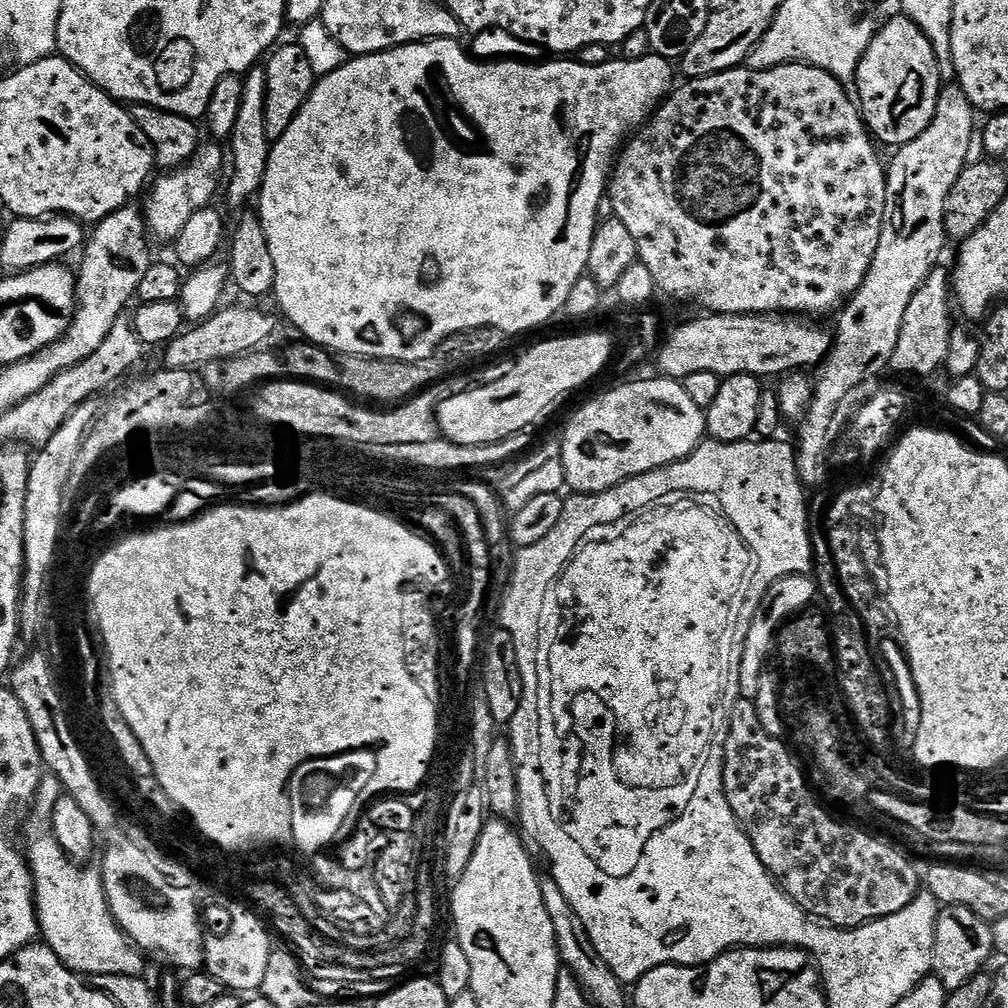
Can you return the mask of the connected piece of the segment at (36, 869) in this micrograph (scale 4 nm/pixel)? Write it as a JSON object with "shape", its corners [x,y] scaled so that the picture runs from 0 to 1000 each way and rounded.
{"shape":[[[51,824],[40,825],[26,837],[28,860],[32,862],[34,884],[36,886],[36,909],[40,913],[43,936],[52,941],[54,946],[68,962],[83,970],[94,970],[105,966],[118,968],[143,968],[144,945],[130,936],[127,928],[115,918],[115,913],[107,904],[107,892],[103,886],[103,871],[98,864],[80,859],[63,845]]]}

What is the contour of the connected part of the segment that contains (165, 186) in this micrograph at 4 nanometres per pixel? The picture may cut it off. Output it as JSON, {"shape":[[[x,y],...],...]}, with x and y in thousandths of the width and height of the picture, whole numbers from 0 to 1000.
{"shape":[[[209,141],[199,142],[198,146],[186,163],[179,164],[178,167],[172,167],[164,170],[163,175],[155,184],[150,184],[146,191],[147,199],[141,202],[143,212],[143,221],[146,222],[148,231],[159,238],[173,240],[177,232],[181,232],[181,227],[185,225],[185,220],[188,220],[188,215],[196,212],[196,208],[207,205],[211,201],[210,197],[214,194],[214,189],[219,189],[220,176],[224,171],[224,151],[222,151],[217,142]]]}

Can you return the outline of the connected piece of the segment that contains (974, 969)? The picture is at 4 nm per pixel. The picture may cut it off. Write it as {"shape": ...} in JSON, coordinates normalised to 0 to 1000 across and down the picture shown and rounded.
{"shape":[[[958,899],[934,900],[927,923],[925,964],[941,985],[950,982],[950,978],[958,978],[966,966],[977,963],[981,959],[980,951],[985,951],[985,948],[986,931],[981,914],[970,911],[970,907],[958,903]]]}

